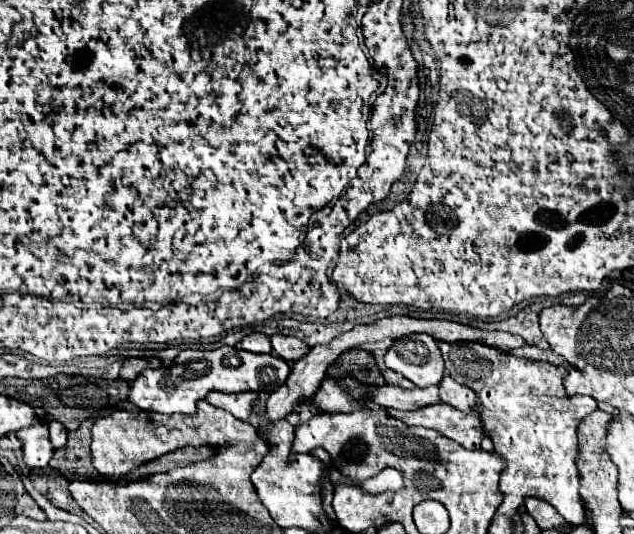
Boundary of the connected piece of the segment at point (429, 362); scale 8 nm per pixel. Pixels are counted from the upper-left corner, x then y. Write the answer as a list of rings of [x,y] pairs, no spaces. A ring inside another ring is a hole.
[[[409,334],[395,340],[385,354],[385,364],[419,388],[439,384],[445,374],[441,350],[429,334]]]

